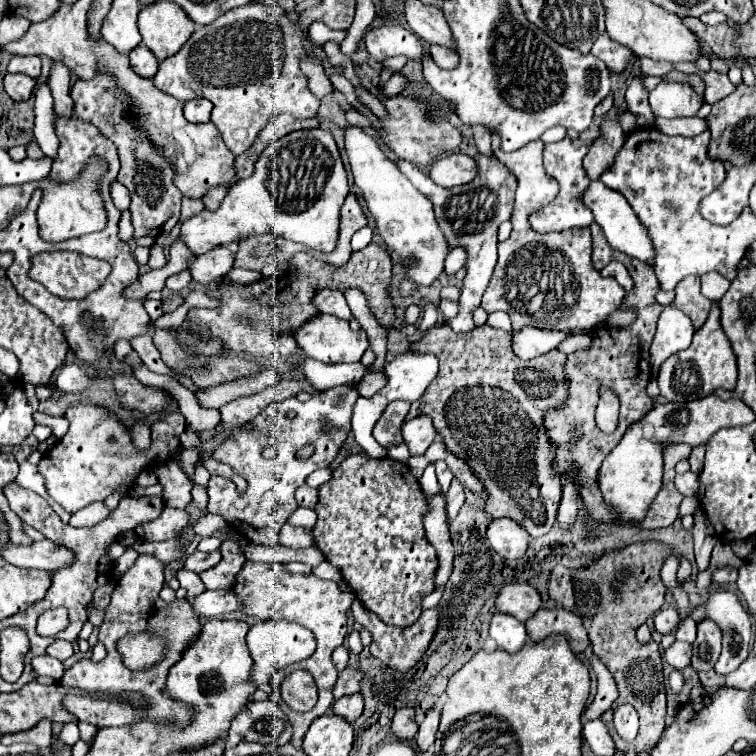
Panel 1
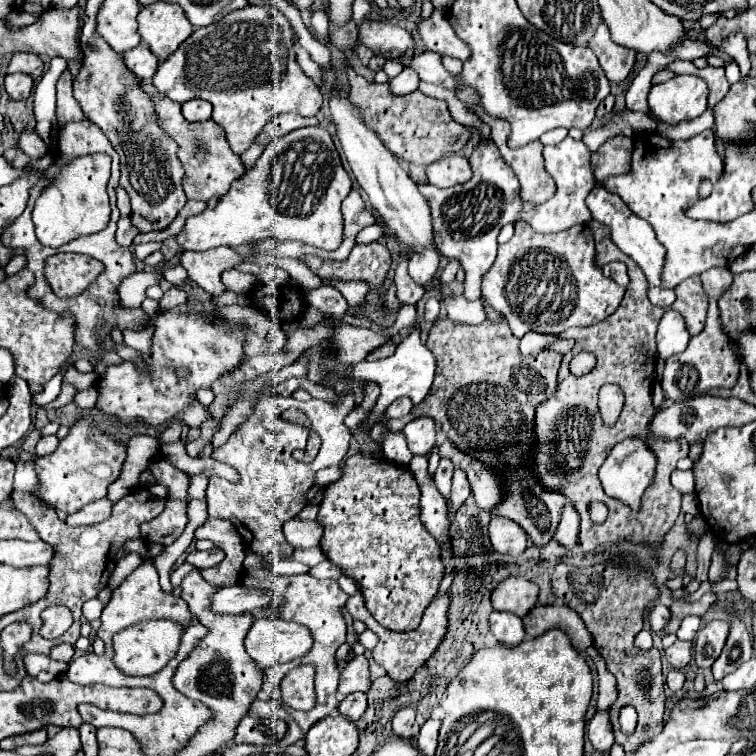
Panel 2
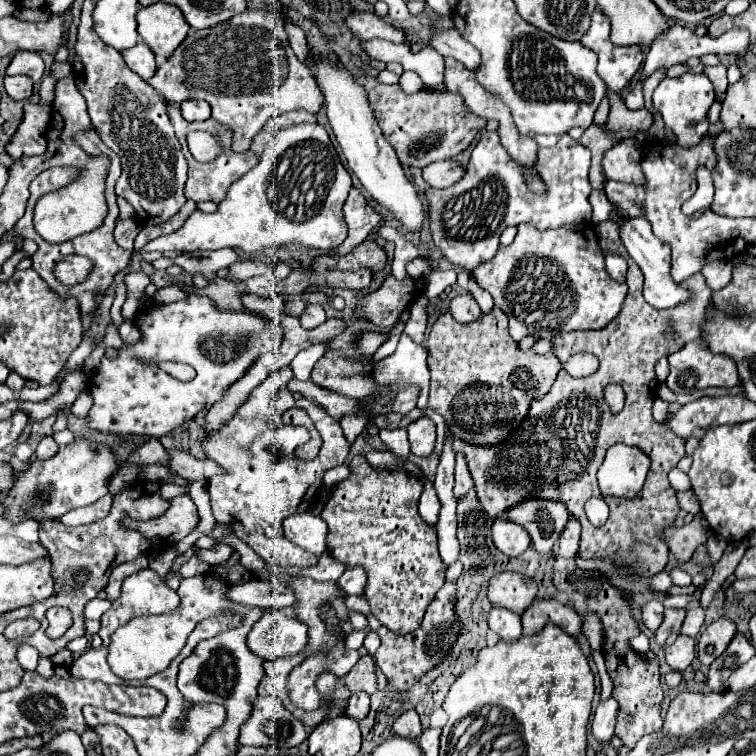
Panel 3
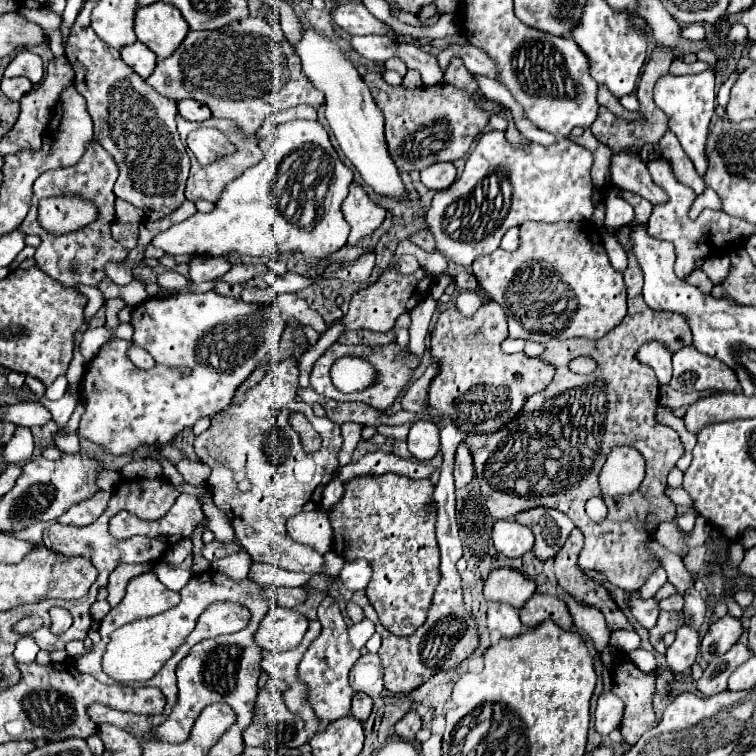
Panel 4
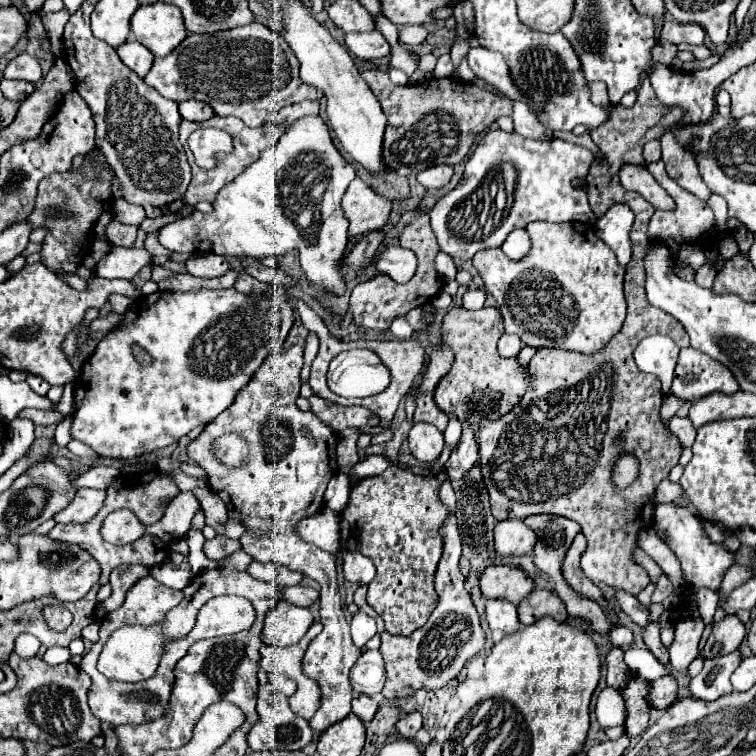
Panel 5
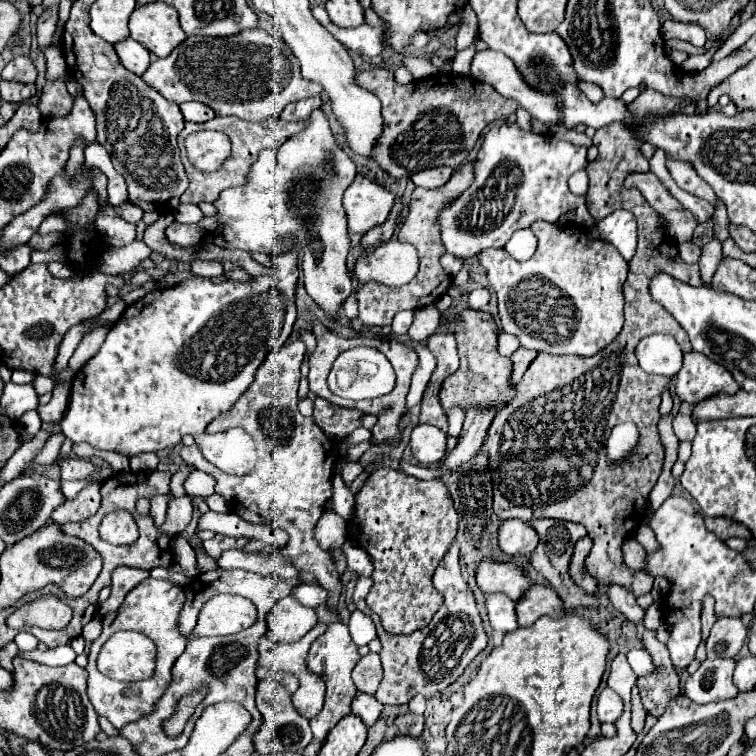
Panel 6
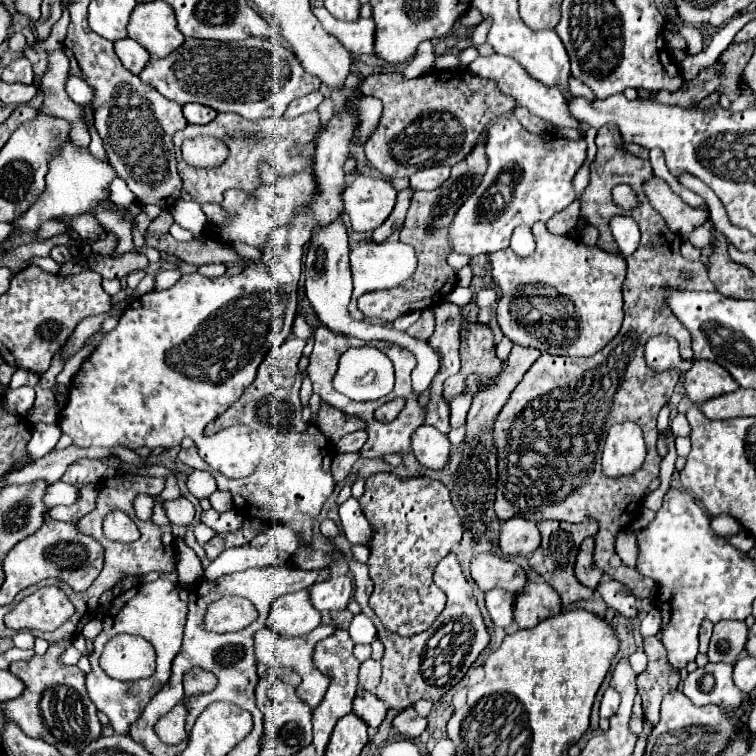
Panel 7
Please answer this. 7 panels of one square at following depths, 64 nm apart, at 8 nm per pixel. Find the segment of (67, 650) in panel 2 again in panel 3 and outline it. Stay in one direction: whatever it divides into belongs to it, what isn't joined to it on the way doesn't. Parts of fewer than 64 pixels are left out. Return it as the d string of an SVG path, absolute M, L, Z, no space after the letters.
M62 648L62 650L56 652L54 656L50 656L50 660L52 660L56 666L66 666L66 668L68 668L74 658L72 658L72 652L70 652L68 648Z

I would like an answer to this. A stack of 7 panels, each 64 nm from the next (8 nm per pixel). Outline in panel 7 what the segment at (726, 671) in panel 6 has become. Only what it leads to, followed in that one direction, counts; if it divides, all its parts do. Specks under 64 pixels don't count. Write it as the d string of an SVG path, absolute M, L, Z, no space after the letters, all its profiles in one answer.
M708 662L686 676L682 692L696 704L718 704L722 708L738 708L742 692L732 682L732 664Z

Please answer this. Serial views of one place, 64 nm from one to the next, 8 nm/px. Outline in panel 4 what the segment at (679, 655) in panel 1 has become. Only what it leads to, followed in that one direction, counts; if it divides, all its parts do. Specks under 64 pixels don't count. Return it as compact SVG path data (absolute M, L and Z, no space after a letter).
M688 626L676 630L676 640L666 648L666 662L672 672L684 672L692 668L698 654L698 632Z

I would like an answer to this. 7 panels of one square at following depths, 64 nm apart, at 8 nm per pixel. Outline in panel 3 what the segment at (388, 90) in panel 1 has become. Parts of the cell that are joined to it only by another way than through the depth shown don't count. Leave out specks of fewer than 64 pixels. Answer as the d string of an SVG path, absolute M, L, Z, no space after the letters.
M404 71L398 82L401 89L407 93L414 93L423 88L421 78L414 71Z

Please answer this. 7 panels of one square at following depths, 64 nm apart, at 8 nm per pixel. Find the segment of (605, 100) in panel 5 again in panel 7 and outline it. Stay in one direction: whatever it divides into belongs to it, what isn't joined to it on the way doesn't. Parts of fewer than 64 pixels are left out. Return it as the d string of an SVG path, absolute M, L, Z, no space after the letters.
M570 78L570 90L574 92L574 96L584 96L584 98L592 98L592 100L596 100L596 96L592 96L592 90L590 90L588 86L584 86L582 80Z

